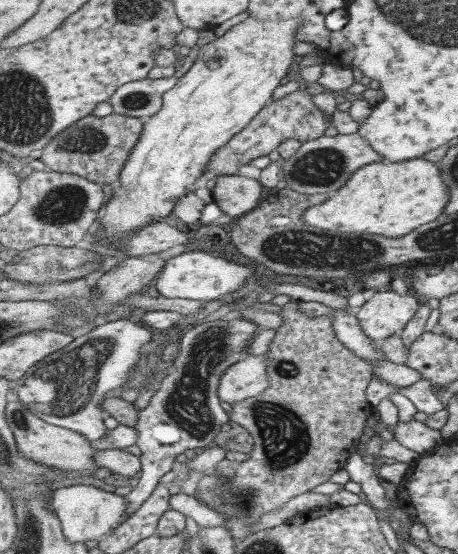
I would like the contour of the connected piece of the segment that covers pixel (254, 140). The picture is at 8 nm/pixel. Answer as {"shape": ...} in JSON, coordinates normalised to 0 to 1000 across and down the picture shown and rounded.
{"shape":[[[664,153],[659,161],[624,173],[561,209],[526,242],[520,242],[498,264],[489,264],[467,280],[450,312],[467,312],[478,319],[489,316],[515,316],[533,298],[550,296],[555,289],[576,282],[605,280],[616,260],[624,253],[651,251],[655,258],[703,247],[727,215],[716,218],[683,182],[688,161]]]}

